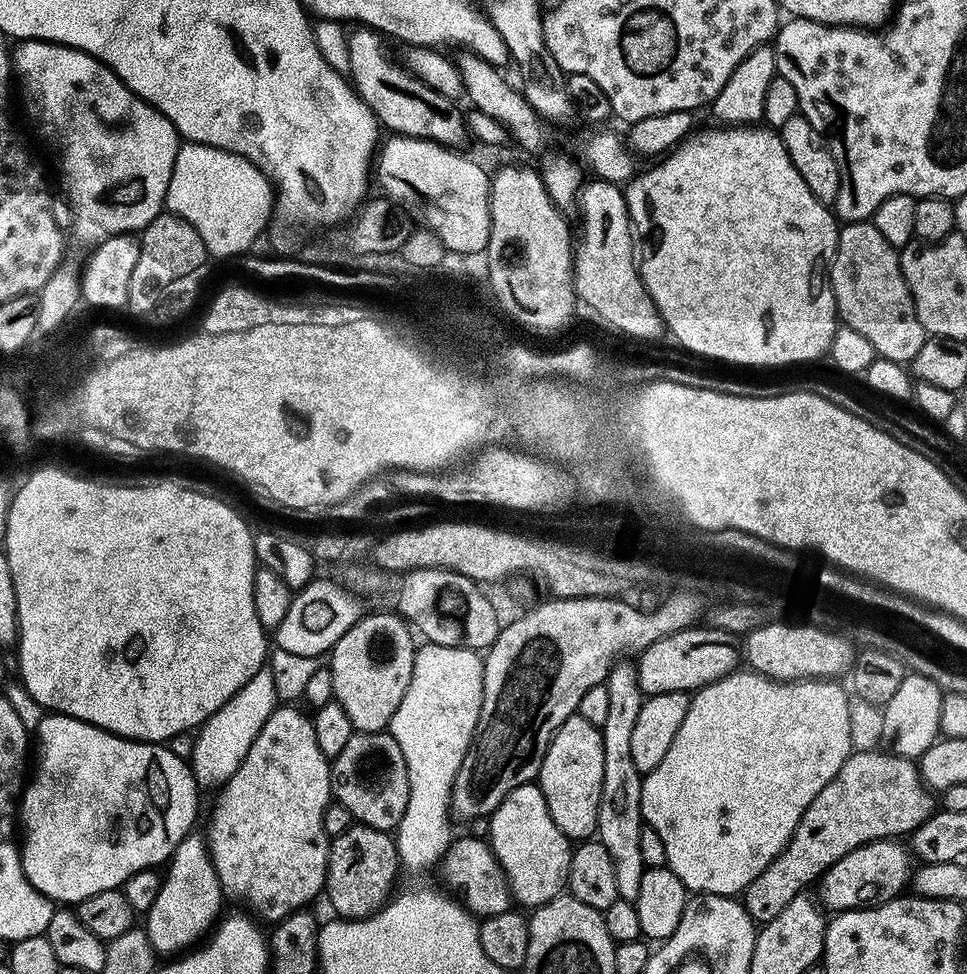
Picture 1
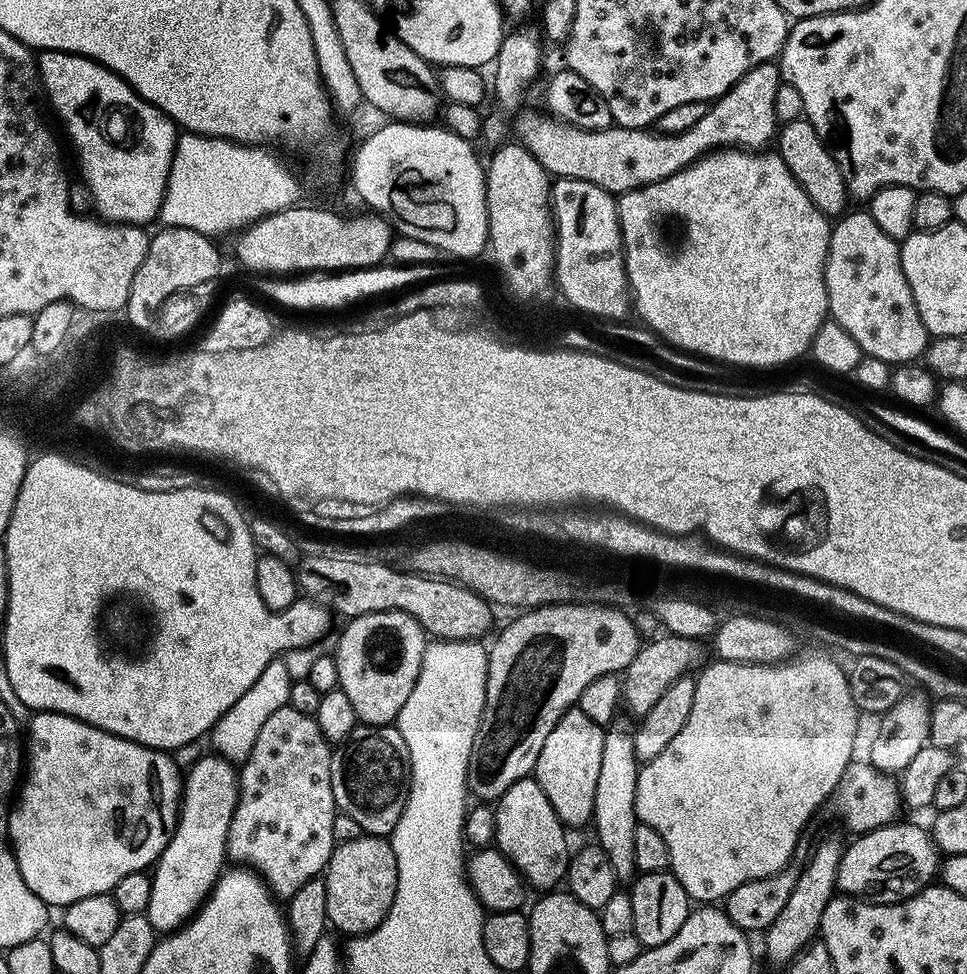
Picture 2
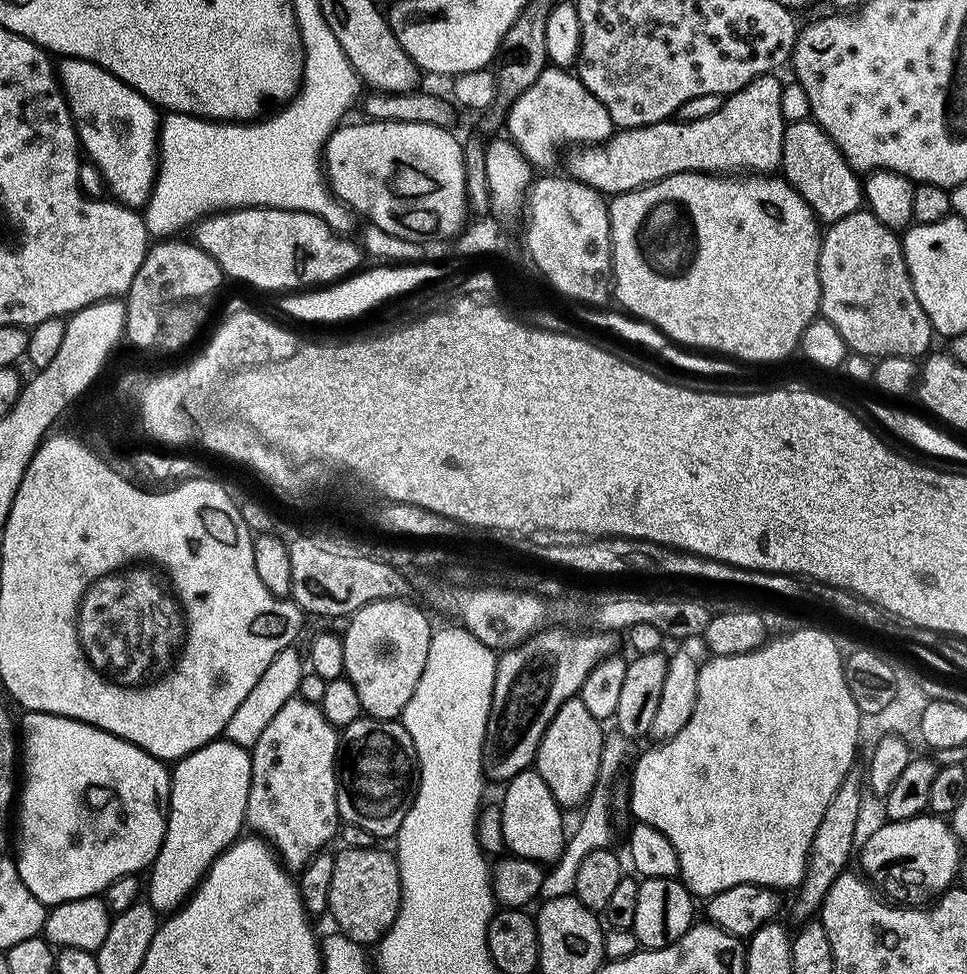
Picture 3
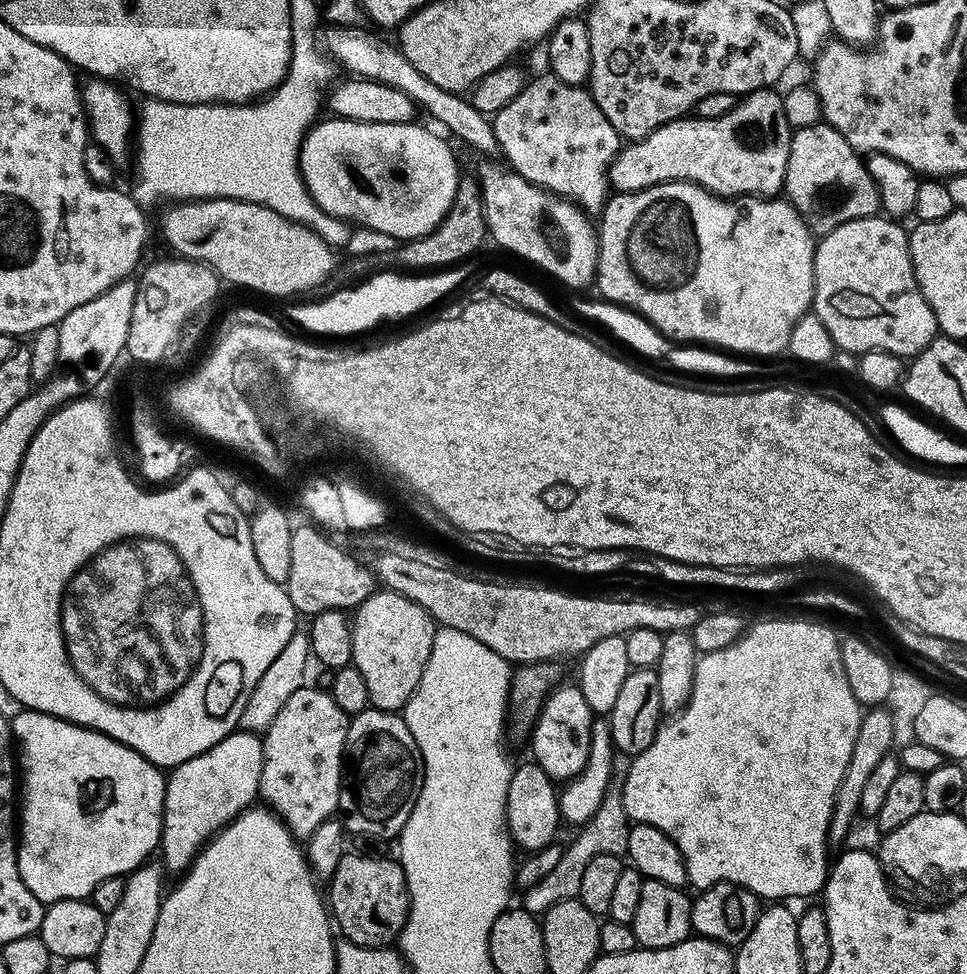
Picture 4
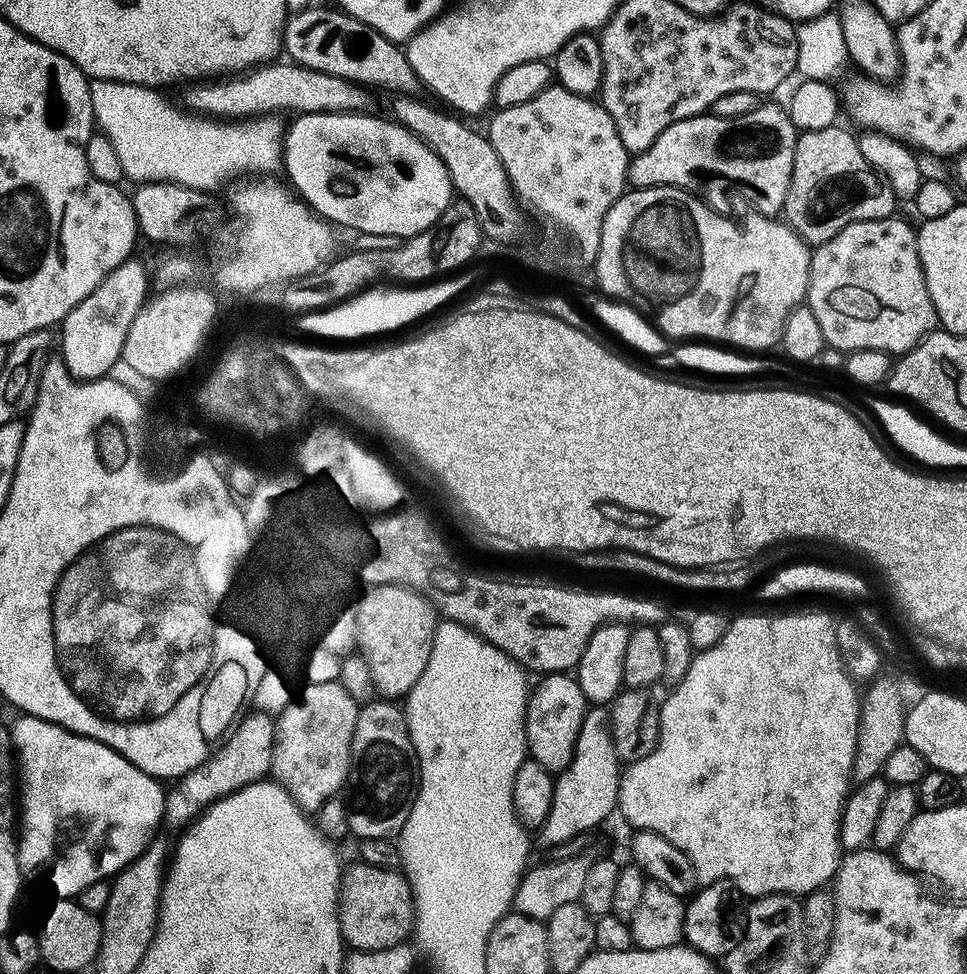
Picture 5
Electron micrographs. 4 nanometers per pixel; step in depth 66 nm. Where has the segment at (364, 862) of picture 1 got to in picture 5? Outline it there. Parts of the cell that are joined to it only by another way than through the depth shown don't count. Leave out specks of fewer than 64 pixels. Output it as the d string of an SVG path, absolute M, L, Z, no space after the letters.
M355 864L343 873L340 890L340 932L345 945L357 952L373 952L405 943L416 923L416 898L407 876L400 870Z

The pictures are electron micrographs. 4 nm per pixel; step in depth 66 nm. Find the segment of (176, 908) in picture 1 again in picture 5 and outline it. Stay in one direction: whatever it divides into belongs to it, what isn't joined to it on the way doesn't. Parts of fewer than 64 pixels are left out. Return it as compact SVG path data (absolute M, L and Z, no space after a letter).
M259 710L253 713L253 716L248 716L245 720L243 717L235 725L231 735L208 757L206 763L187 772L167 789L164 797L164 820L167 823L172 823L177 830L183 829L214 801L229 796L240 788L256 784L271 773L276 721L269 713Z

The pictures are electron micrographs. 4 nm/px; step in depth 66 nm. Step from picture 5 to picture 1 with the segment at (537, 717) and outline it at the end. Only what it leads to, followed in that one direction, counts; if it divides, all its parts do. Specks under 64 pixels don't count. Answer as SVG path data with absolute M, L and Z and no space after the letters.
M574 715L562 722L559 730L552 735L550 746L544 755L540 767L538 783L546 798L546 806L550 810L550 818L554 818L554 826L562 830L562 834L573 842L583 842L596 832L598 810L602 798L602 738L603 731L597 725L586 722L586 718Z

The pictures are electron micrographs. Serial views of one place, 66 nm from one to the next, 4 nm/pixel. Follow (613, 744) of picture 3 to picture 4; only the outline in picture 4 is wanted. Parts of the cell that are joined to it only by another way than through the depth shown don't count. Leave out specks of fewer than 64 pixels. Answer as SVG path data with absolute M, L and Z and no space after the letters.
M615 751L613 754L612 777L609 778L605 797L602 798L601 805L593 816L582 825L580 832L576 836L576 841L569 848L563 849L558 866L538 882L538 886L527 889L523 893L524 900L522 906L527 912L533 914L543 914L563 900L575 900L579 897L582 886L582 873L586 871L586 865L593 858L598 858L598 854L610 854L611 856L623 857L628 851L628 829L630 821L624 809L624 783L626 774L632 765L632 757L625 752Z

